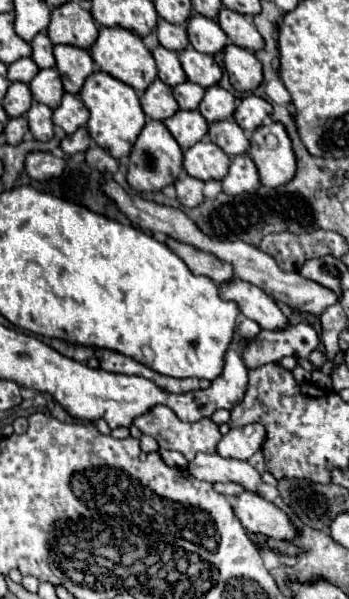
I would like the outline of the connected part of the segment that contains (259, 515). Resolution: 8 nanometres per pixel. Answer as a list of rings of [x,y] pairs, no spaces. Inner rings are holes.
[[[242,492],[236,496],[234,514],[252,534],[262,534],[272,540],[288,542],[298,536],[298,530],[288,518],[288,514],[254,492]]]

